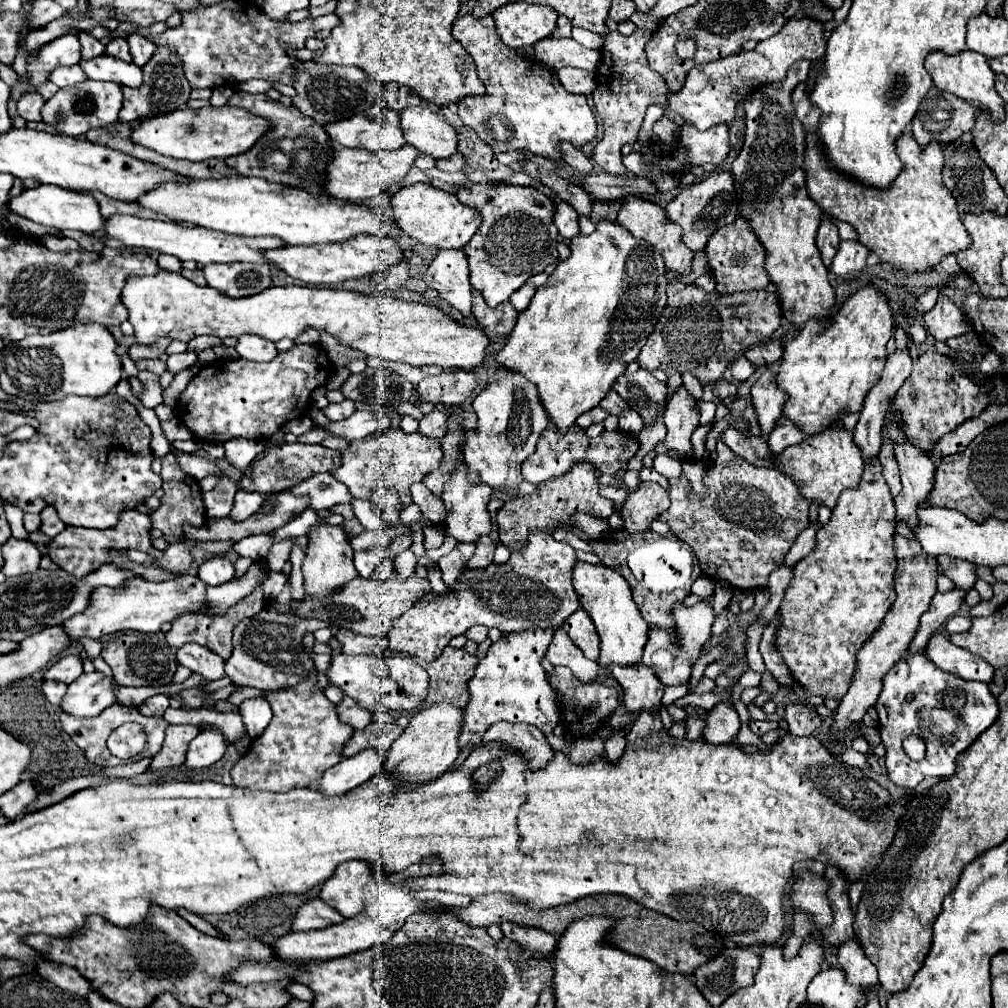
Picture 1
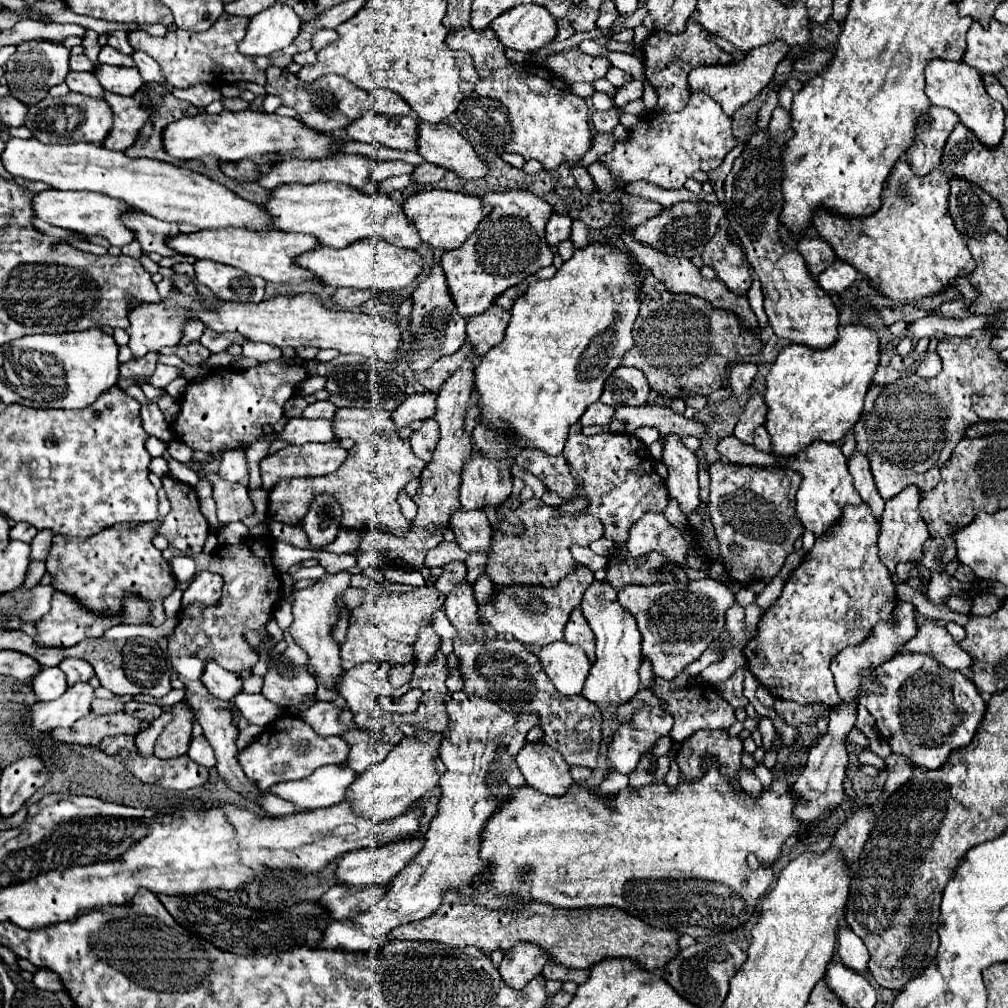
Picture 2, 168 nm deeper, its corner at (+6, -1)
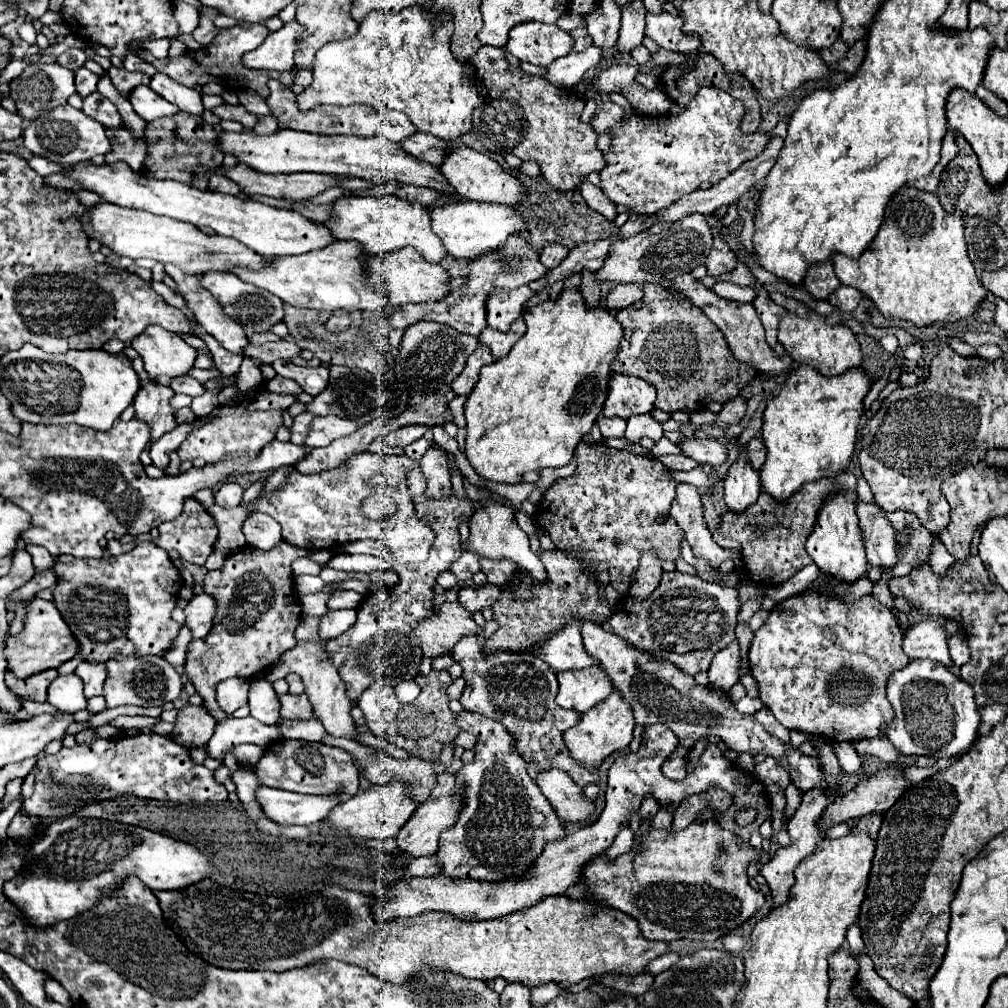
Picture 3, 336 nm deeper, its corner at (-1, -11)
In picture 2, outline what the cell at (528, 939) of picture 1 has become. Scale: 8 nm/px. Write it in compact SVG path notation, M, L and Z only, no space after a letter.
M523 944L515 946L511 954L505 954L503 962L499 964L499 974L507 986L513 990L521 990L527 982L531 982L537 974L541 974L547 958L543 958L543 950L539 946Z

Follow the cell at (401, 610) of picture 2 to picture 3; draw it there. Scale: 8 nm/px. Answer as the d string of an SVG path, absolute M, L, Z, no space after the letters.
M444 602L438 612L426 620L418 620L414 626L414 636L428 658L452 654L454 644L466 634L478 634L480 626L472 620L472 614L458 602Z

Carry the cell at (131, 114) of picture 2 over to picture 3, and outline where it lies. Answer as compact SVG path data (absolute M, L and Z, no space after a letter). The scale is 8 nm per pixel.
M126 126L122 128L108 128L106 136L112 144L112 152L104 156L108 164L112 162L126 162L134 172L142 168L146 158L146 138L134 138Z

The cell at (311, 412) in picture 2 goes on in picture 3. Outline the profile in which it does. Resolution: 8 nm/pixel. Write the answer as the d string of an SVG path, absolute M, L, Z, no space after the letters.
M310 412L298 414L298 416L294 418L292 430L290 430L290 434L292 434L292 436L290 436L290 442L294 442L294 444L304 444L306 436L308 436L308 432L310 432L312 420L314 420L314 414L310 414Z

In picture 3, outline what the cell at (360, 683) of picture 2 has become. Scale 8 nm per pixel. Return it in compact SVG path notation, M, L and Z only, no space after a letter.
M432 670L426 676L418 674L416 682L420 684L422 692L410 704L400 704L392 686L386 684L386 680L378 680L372 686L368 686L360 694L356 704L362 710L370 730L378 738L388 740L414 756L422 756L424 760L436 760L442 746L448 742L454 742L454 738L460 734L458 726L454 726L454 722L452 722L452 710L448 708L446 688L452 684L452 678L446 670Z

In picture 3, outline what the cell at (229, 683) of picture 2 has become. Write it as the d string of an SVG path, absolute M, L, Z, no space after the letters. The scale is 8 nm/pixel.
M228 678L222 680L216 688L216 700L218 706L226 712L232 714L234 710L238 710L240 706L246 704L248 700L248 690L250 690L250 682L242 680L242 678Z

